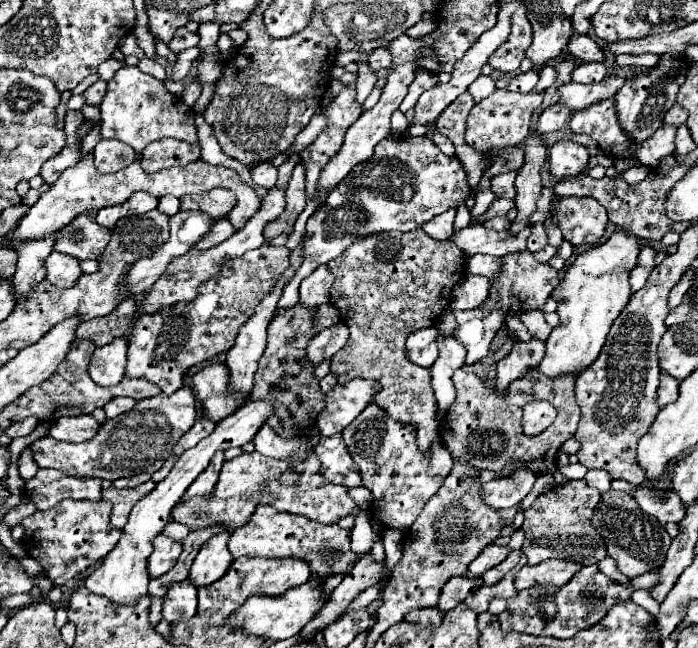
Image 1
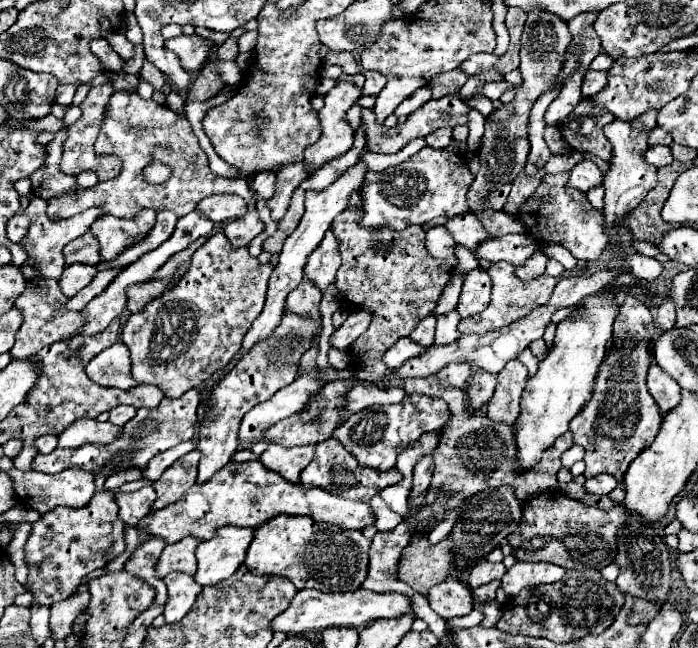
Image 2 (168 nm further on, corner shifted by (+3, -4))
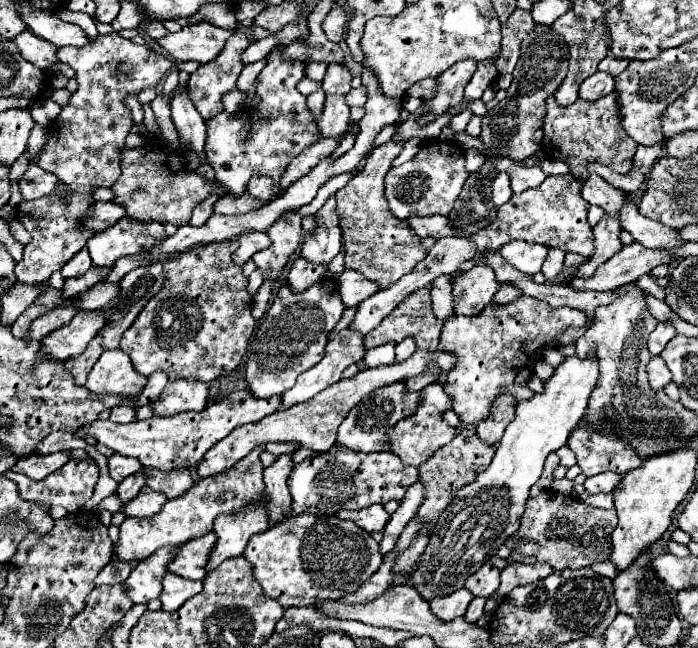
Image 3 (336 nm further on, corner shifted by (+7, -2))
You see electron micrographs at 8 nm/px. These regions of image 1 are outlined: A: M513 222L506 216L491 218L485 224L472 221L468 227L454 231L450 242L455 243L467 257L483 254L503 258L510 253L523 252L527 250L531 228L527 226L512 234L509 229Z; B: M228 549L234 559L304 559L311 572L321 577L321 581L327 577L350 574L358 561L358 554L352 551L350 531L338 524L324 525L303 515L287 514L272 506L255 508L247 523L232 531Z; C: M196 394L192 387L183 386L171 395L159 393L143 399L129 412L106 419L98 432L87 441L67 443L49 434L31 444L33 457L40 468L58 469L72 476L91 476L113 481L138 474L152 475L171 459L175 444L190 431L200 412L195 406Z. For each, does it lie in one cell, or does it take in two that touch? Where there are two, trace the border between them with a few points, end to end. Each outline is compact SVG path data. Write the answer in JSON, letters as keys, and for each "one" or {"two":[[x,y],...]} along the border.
{"A":{"two":[[483,226],[495,231],[508,232]]},"B":"one","C":"one"}

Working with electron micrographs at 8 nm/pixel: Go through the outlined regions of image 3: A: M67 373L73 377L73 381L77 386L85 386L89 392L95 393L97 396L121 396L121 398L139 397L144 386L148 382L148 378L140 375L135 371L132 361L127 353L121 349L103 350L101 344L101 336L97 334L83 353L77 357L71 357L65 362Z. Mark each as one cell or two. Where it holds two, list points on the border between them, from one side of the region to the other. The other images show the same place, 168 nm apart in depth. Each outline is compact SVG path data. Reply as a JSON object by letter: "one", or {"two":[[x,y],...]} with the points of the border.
{"A":{"two":[[103,350],[89,370],[85,385]]}}

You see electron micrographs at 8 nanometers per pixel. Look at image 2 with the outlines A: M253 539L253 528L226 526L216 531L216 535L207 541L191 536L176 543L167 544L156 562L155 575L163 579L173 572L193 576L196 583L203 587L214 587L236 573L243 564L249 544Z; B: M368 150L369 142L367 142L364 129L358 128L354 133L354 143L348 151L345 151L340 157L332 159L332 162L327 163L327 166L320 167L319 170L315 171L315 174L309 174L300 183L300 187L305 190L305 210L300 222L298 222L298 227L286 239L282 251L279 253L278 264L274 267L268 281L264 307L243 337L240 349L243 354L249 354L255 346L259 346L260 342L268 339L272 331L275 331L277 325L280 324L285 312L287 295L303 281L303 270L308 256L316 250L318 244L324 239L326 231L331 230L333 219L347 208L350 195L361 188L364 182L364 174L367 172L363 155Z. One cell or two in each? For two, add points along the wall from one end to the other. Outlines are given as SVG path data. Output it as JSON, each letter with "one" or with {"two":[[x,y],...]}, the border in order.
{"A":{"two":[[201,541],[194,552],[196,570],[193,575]]},"B":{"two":[[366,141],[356,161],[331,183],[321,190],[309,189],[305,191]]}}

